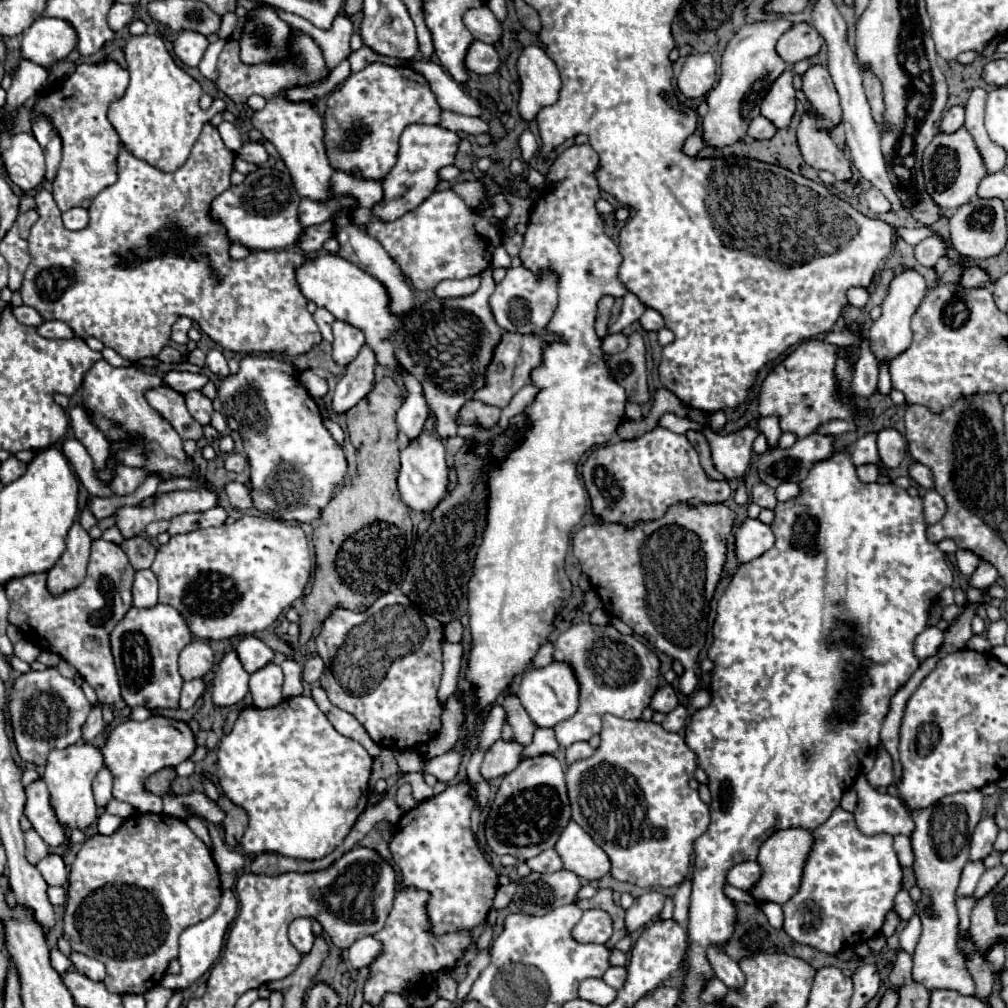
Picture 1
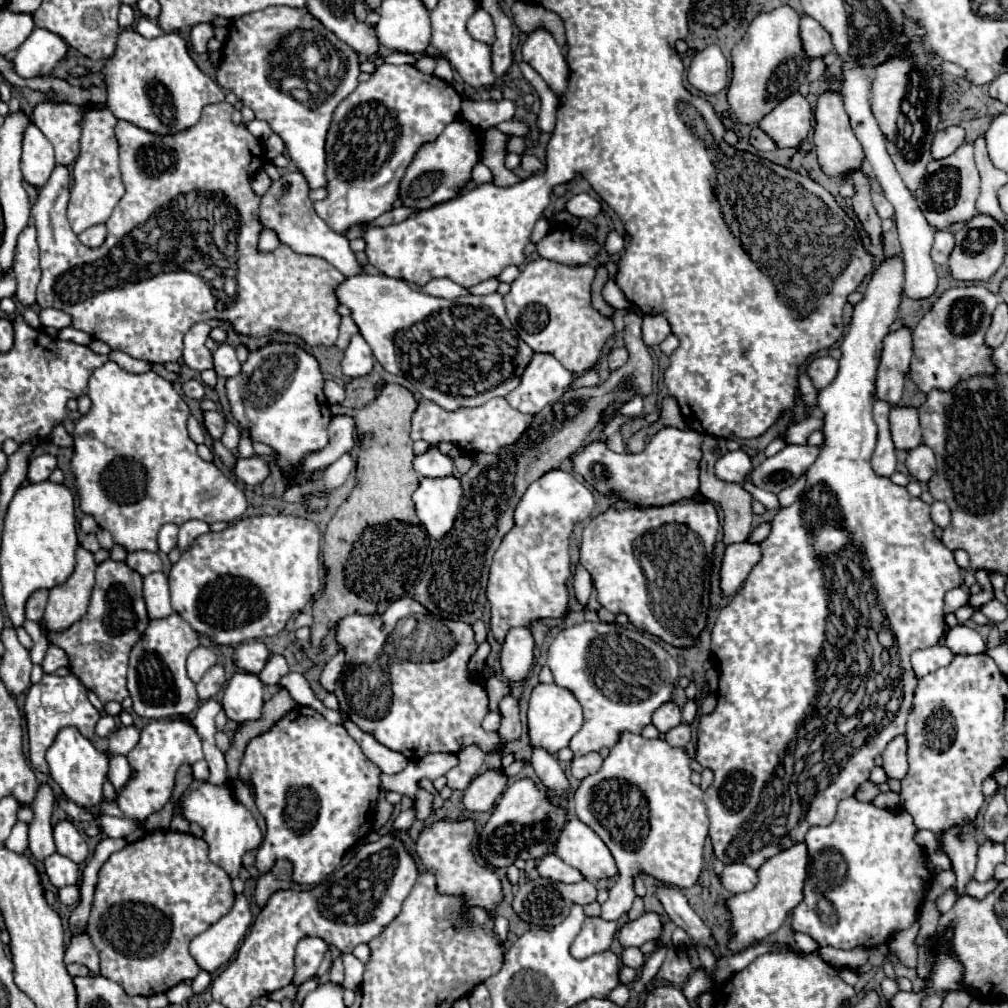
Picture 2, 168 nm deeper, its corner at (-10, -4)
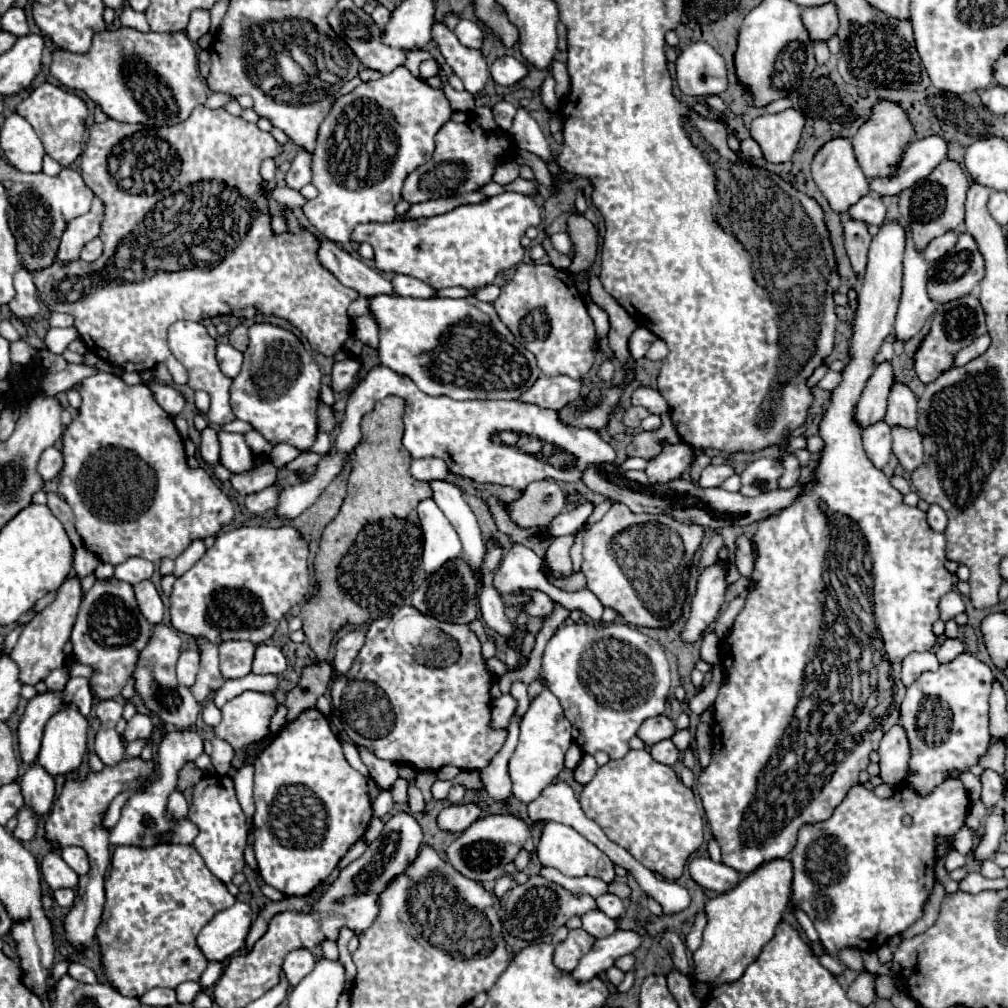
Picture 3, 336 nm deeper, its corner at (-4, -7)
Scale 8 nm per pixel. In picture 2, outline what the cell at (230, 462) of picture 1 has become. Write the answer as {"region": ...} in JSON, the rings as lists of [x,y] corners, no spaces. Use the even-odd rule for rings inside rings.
{"region":[[[254,455],[254,457],[250,457],[250,459],[238,459],[238,463],[236,463],[236,469],[234,469],[234,473],[236,473],[236,477],[240,479],[240,481],[244,481],[246,485],[260,485],[268,475],[270,475],[270,467],[268,467],[268,463],[262,459],[262,457],[258,457],[258,455]]]}

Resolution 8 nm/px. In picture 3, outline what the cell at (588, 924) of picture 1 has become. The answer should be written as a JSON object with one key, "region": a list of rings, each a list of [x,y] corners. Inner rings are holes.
{"region":[[[582,928],[570,930],[568,938],[556,946],[556,952],[554,952],[556,966],[566,972],[572,972],[578,966],[580,958],[592,948],[594,942],[596,942],[596,938],[592,934],[588,934],[586,930],[582,930]]]}

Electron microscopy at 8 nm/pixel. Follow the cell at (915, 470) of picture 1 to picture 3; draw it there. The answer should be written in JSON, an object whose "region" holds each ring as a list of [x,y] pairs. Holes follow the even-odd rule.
{"region":[[[894,426],[892,438],[894,438],[892,452],[896,454],[900,466],[906,472],[916,470],[924,462],[924,448],[922,448],[922,438],[918,430],[904,430],[904,428]]]}

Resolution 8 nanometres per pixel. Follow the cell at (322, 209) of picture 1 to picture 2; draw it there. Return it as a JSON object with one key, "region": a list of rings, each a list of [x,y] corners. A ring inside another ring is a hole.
{"region":[[[380,65],[376,73],[366,81],[360,83],[354,93],[350,93],[334,111],[330,131],[326,137],[326,199],[316,201],[316,213],[326,221],[326,225],[346,235],[346,231],[354,225],[366,225],[380,217],[382,213],[390,211],[394,201],[398,199],[400,181],[412,163],[418,149],[426,143],[432,143],[448,123],[460,117],[460,103],[462,97],[458,91],[434,77],[420,73],[414,65]]]}

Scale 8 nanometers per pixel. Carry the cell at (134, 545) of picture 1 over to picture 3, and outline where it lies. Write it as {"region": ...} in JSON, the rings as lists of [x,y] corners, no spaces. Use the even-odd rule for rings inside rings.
{"region":[[[128,558],[126,562],[116,566],[116,574],[114,578],[120,578],[124,582],[136,584],[142,580],[148,580],[154,574],[154,564],[150,560],[144,558]]]}

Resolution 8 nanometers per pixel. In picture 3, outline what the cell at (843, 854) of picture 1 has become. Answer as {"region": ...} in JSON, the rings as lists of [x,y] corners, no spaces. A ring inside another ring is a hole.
{"region":[[[960,780],[942,782],[926,798],[914,794],[906,782],[900,782],[894,796],[886,800],[880,800],[862,784],[852,786],[828,820],[804,824],[800,828],[798,842],[790,854],[794,866],[794,884],[788,910],[794,914],[796,908],[800,908],[804,914],[808,914],[820,934],[822,944],[832,954],[838,954],[844,948],[878,950],[892,936],[902,934],[922,916],[928,894],[936,884],[934,838],[938,834],[954,834],[966,822],[968,804],[970,800]]]}

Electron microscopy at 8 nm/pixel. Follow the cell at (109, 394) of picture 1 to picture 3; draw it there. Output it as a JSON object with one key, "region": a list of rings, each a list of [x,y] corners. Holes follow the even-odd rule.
{"region":[[[98,372],[82,380],[82,406],[78,418],[66,428],[62,442],[64,468],[60,472],[58,494],[72,506],[76,514],[76,528],[84,546],[102,562],[120,564],[132,556],[158,562],[162,558],[176,558],[194,538],[216,536],[234,520],[232,500],[216,486],[204,468],[190,468],[182,438],[174,426],[172,416],[156,402],[148,384],[126,384],[118,374]],[[136,458],[138,460],[136,460]],[[144,464],[152,470],[144,472]]]}

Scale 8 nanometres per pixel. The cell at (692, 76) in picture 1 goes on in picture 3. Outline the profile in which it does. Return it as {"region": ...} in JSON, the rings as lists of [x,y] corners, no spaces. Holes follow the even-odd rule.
{"region":[[[706,42],[684,48],[676,60],[676,80],[688,96],[710,96],[726,90],[724,58]]]}

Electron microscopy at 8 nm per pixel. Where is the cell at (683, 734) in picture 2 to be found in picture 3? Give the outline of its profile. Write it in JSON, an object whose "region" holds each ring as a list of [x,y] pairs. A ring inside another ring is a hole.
{"region":[[[660,740],[658,744],[652,746],[650,754],[652,754],[658,762],[664,762],[664,764],[668,764],[668,766],[676,764],[678,758],[680,758],[680,750],[674,746],[672,740]]]}

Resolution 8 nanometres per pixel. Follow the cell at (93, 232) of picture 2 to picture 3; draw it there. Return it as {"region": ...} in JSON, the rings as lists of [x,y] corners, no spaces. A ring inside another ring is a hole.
{"region":[[[94,238],[94,240],[90,240],[90,242],[82,248],[80,260],[84,260],[84,262],[94,262],[100,254],[102,254],[102,240],[100,240],[100,238]]]}

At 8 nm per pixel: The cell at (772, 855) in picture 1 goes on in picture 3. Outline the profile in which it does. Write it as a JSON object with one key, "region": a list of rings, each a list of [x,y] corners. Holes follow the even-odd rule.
{"region":[[[778,858],[778,860],[762,864],[758,870],[748,874],[730,892],[724,892],[720,896],[708,900],[706,902],[708,924],[704,928],[704,940],[702,940],[702,946],[694,952],[694,978],[702,980],[702,982],[710,982],[710,984],[724,984],[724,982],[732,982],[732,980],[740,978],[740,974],[744,974],[748,962],[752,962],[752,958],[756,958],[756,954],[760,954],[762,946],[774,936],[774,930],[780,924],[786,904],[790,900],[790,892],[792,892],[792,862],[788,858]]]}

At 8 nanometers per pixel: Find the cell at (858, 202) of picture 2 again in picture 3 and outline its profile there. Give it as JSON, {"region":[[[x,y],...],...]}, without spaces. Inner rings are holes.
{"region":[[[848,218],[844,222],[844,238],[846,238],[846,252],[850,256],[852,268],[858,276],[862,276],[866,270],[866,256],[868,256],[868,248],[872,242],[868,224]]]}

